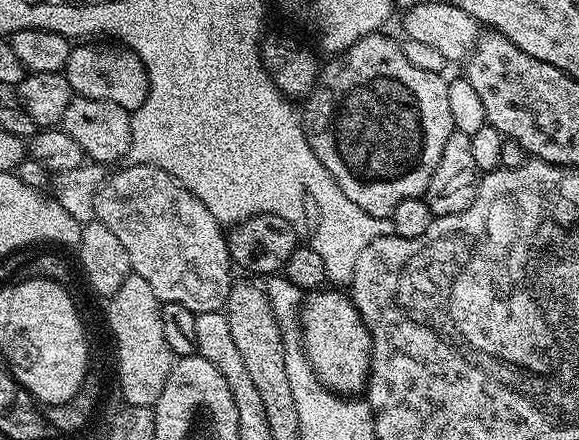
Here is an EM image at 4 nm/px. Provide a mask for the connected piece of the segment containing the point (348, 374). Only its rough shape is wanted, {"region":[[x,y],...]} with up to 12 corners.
{"region":[[332,288],[301,303],[301,348],[324,388],[367,387],[372,336]]}

